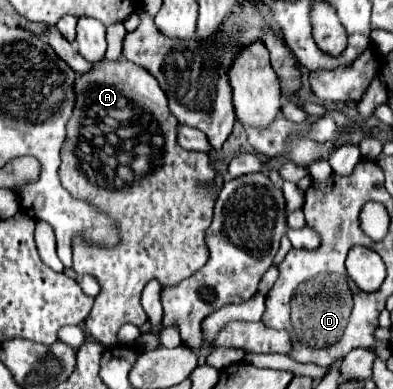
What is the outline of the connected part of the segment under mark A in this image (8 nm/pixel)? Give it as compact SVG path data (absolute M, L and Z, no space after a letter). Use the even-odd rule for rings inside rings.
M125 58L115 62L101 60L99 64L93 64L89 72L77 74L73 90L75 108L67 122L67 138L61 148L61 184L75 198L87 200L109 216L115 216L123 232L121 244L113 250L87 246L83 242L73 248L71 268L79 276L91 274L101 286L91 314L83 322L85 332L109 348L117 344L117 332L123 324L133 324L137 328L147 324L147 314L141 306L141 292L147 282L159 280L163 288L177 286L207 262L205 228L213 218L213 196L207 196L207 190L199 190L197 184L211 180L215 170L209 164L207 154L177 146L177 120L167 108L167 96L159 88L159 82L145 68Z

